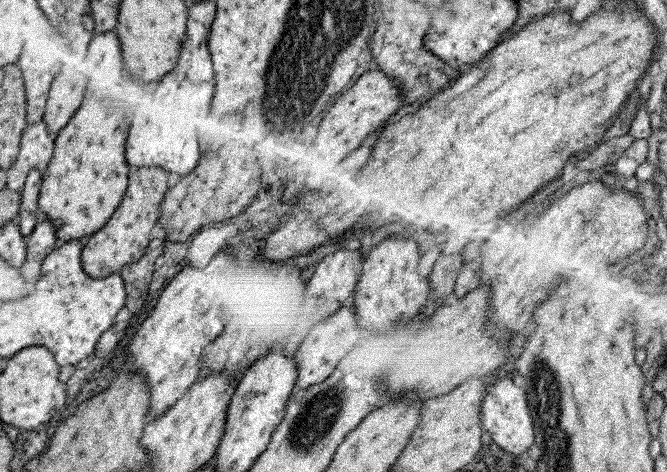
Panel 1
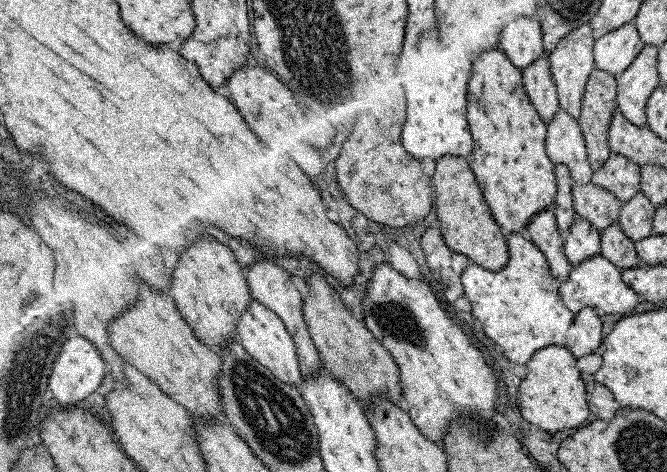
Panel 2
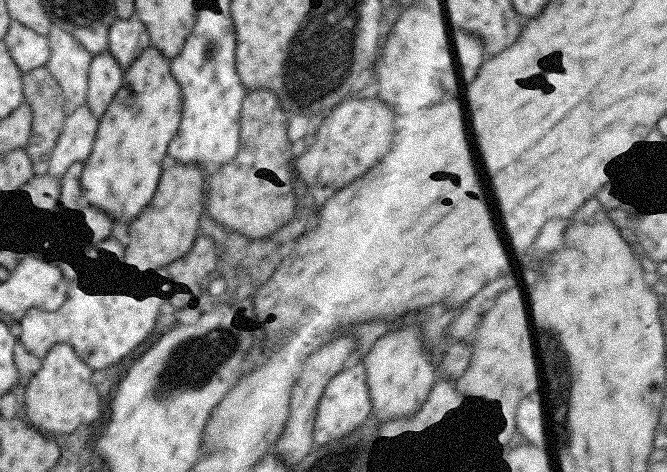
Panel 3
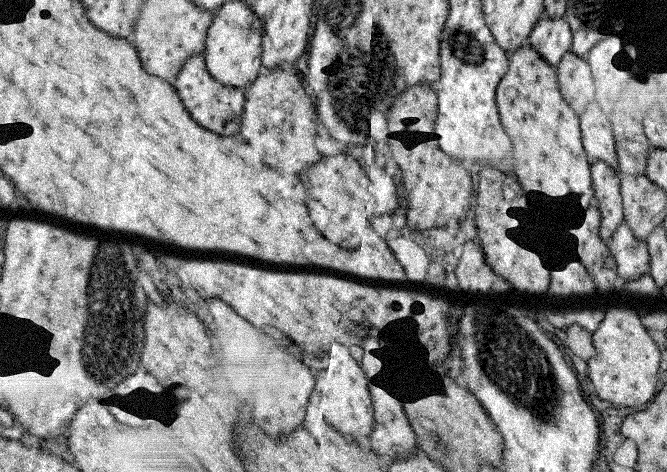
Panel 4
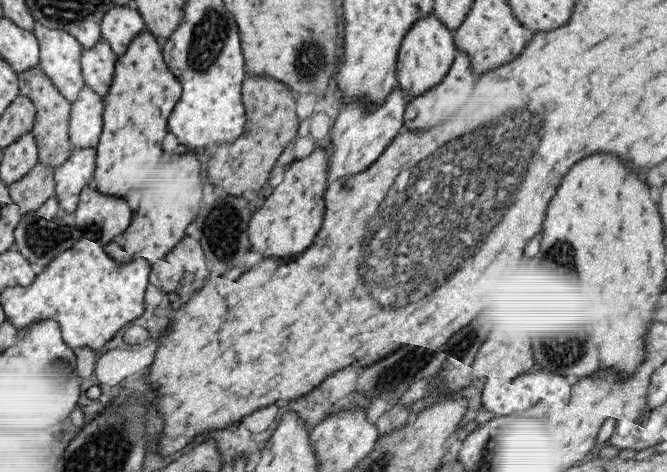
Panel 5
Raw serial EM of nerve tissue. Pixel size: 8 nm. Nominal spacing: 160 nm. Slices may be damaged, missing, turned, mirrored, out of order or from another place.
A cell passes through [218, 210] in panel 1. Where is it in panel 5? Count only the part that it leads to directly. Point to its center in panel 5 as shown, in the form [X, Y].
[272, 123]

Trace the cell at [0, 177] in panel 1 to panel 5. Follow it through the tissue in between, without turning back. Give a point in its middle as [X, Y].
[21, 156]

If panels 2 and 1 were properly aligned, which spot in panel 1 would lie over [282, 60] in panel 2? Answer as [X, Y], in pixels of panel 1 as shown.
[329, 78]

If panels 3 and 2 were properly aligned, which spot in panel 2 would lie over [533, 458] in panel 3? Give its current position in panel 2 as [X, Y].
[93, 402]

